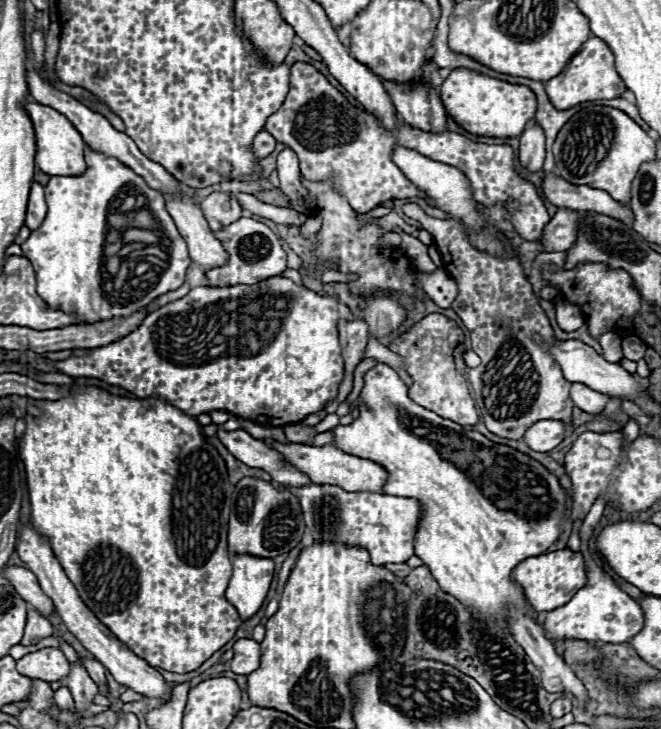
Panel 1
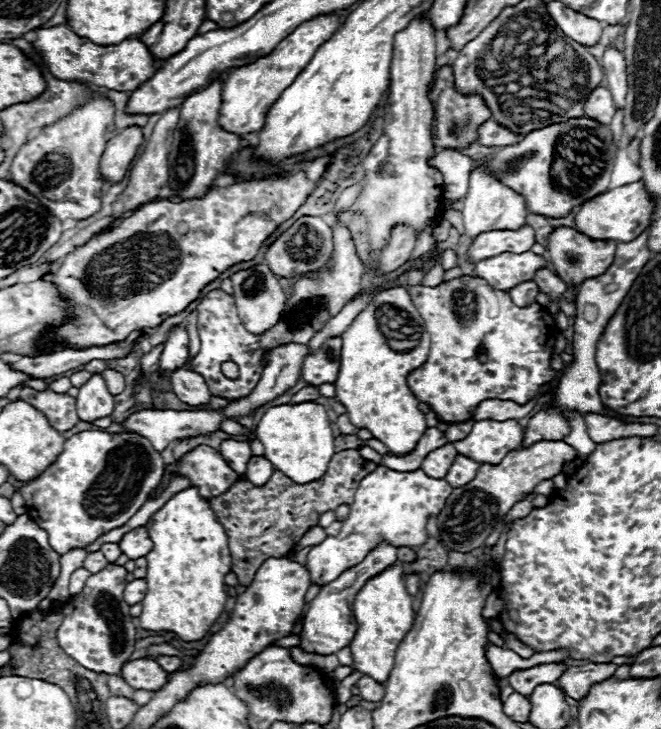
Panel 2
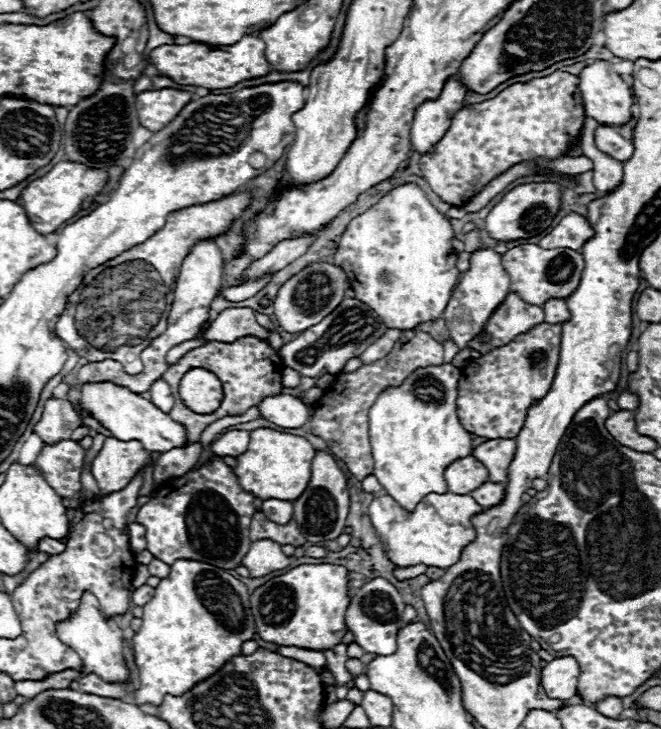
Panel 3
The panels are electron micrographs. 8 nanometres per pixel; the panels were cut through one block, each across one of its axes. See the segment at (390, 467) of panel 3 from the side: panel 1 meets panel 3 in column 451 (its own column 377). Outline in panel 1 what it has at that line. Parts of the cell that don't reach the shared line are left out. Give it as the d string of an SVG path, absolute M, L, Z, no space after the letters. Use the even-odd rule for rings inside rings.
M376 364L364 372L364 388L360 392L364 406L358 406L360 414L350 426L334 426L334 446L346 454L372 460L386 468L388 480L384 494L398 494L402 498L416 498L422 506L422 518L418 522L414 550L416 556L430 568L442 590L454 594L460 602L476 612L490 616L498 624L504 624L504 606L514 604L522 612L534 616L534 610L526 604L522 590L510 580L514 566L530 556L544 554L560 534L560 524L568 516L566 494L558 486L558 478L550 474L540 462L510 446L490 442L480 432L464 430L454 422L438 418L434 412L414 404L408 398L406 384L386 364Z

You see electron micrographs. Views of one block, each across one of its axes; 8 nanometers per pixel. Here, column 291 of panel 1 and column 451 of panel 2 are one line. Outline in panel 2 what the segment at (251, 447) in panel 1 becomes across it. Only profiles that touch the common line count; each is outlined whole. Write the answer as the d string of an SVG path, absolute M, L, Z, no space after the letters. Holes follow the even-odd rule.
M462 454L456 456L456 462L452 462L448 474L446 474L446 482L452 486L452 488L460 488L460 486L466 486L470 480L476 478L476 472L478 472L478 462L472 462L470 458L464 458Z

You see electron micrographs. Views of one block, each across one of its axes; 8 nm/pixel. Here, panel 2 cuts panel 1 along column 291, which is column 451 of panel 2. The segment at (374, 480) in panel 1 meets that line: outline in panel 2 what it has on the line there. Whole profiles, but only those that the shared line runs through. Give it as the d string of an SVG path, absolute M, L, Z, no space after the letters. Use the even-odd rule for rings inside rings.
M444 444L444 446L432 450L432 452L424 458L424 462L422 462L420 468L422 468L424 474L428 474L430 478L444 478L444 476L448 474L450 466L452 466L456 454L458 454L458 452L454 450L452 444Z

